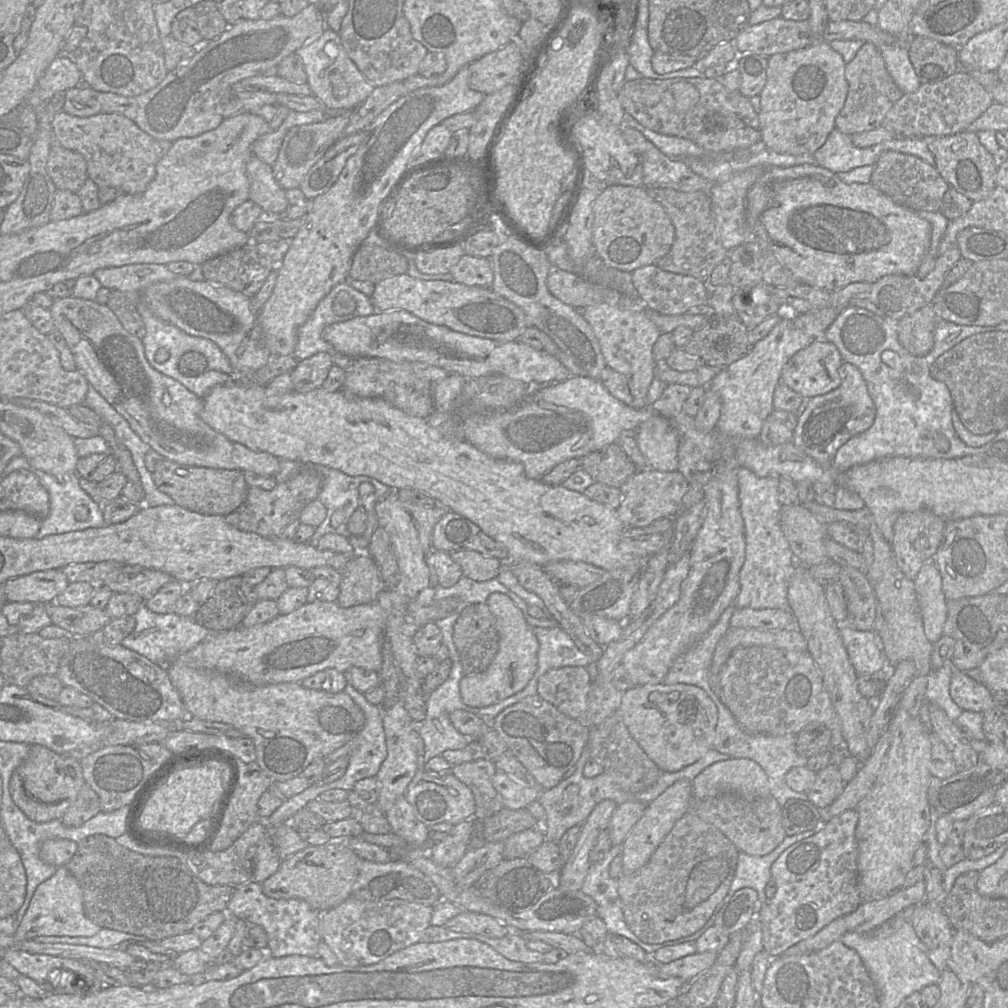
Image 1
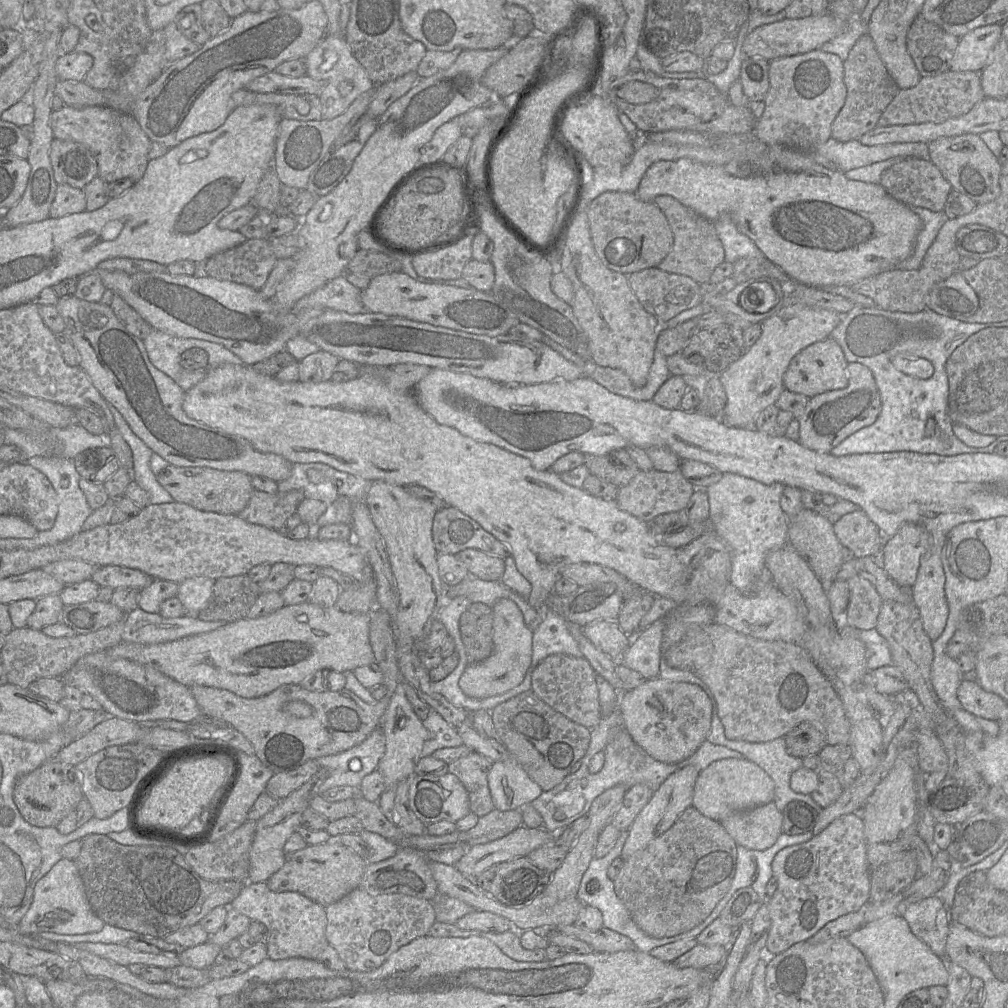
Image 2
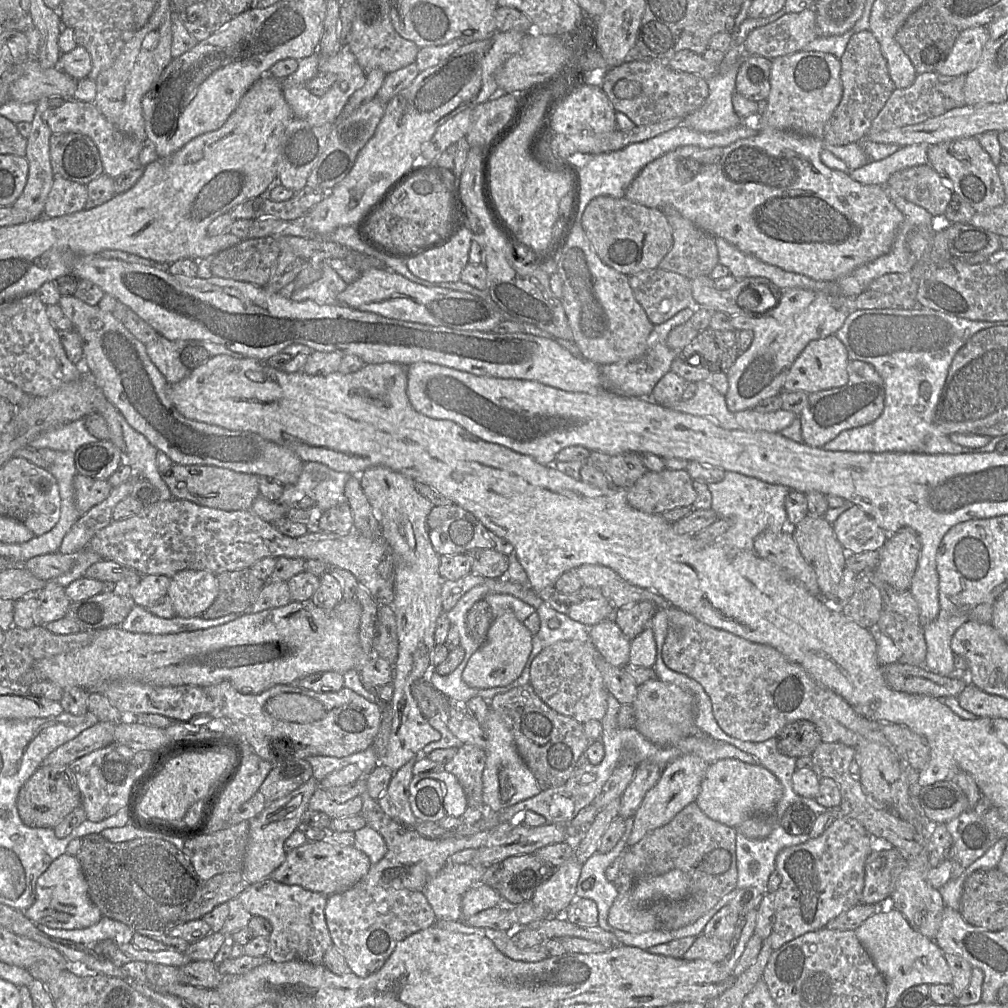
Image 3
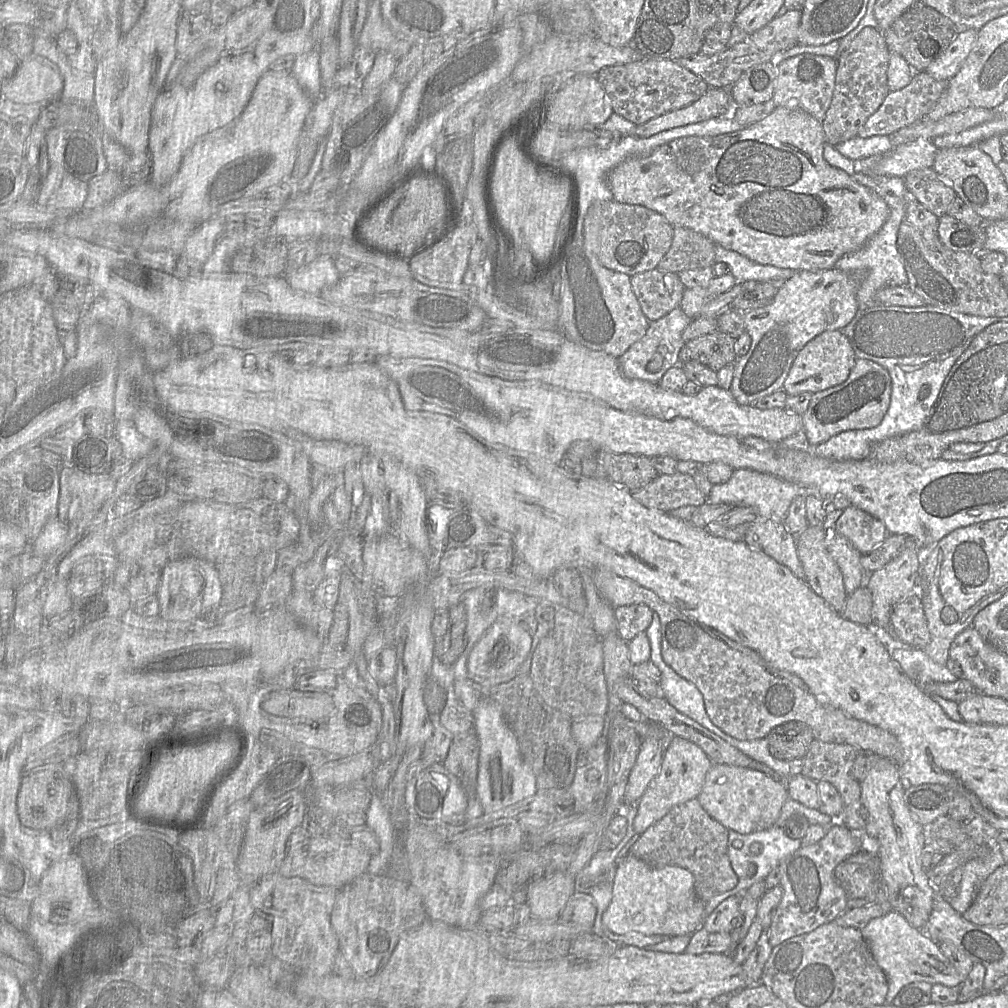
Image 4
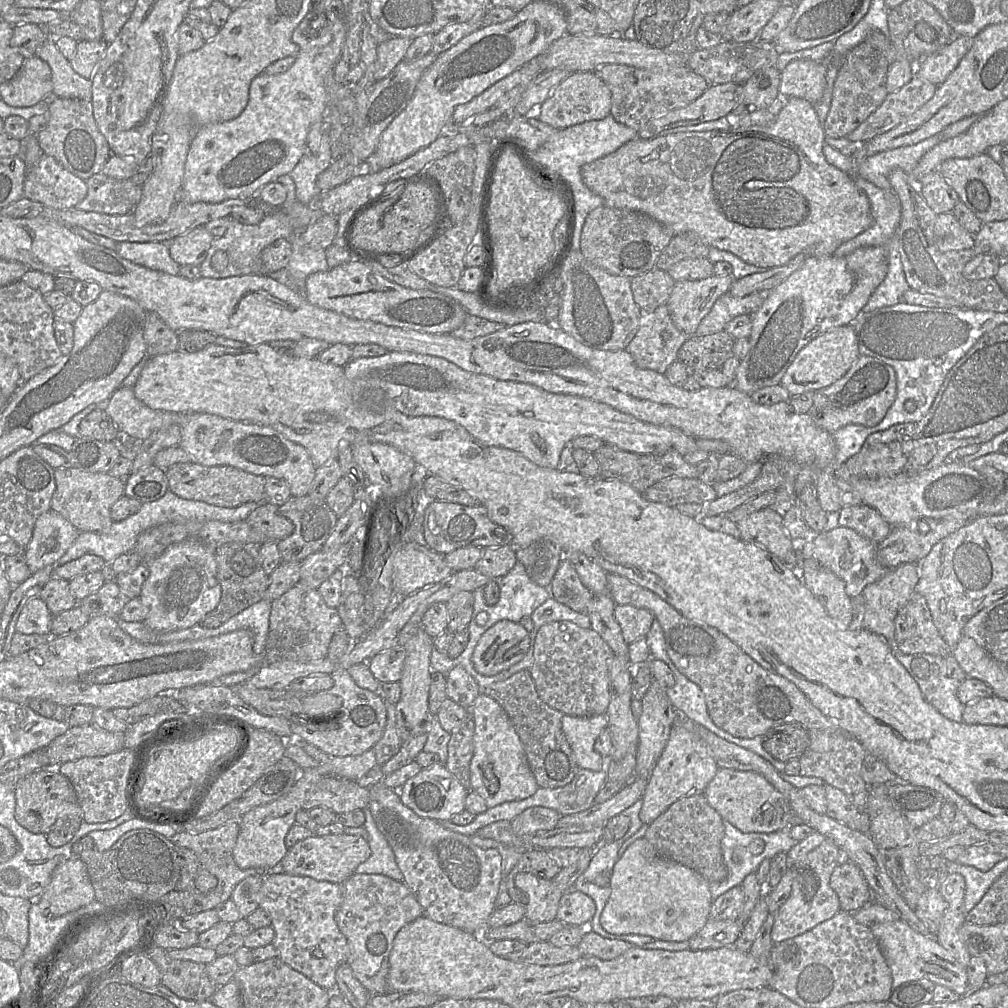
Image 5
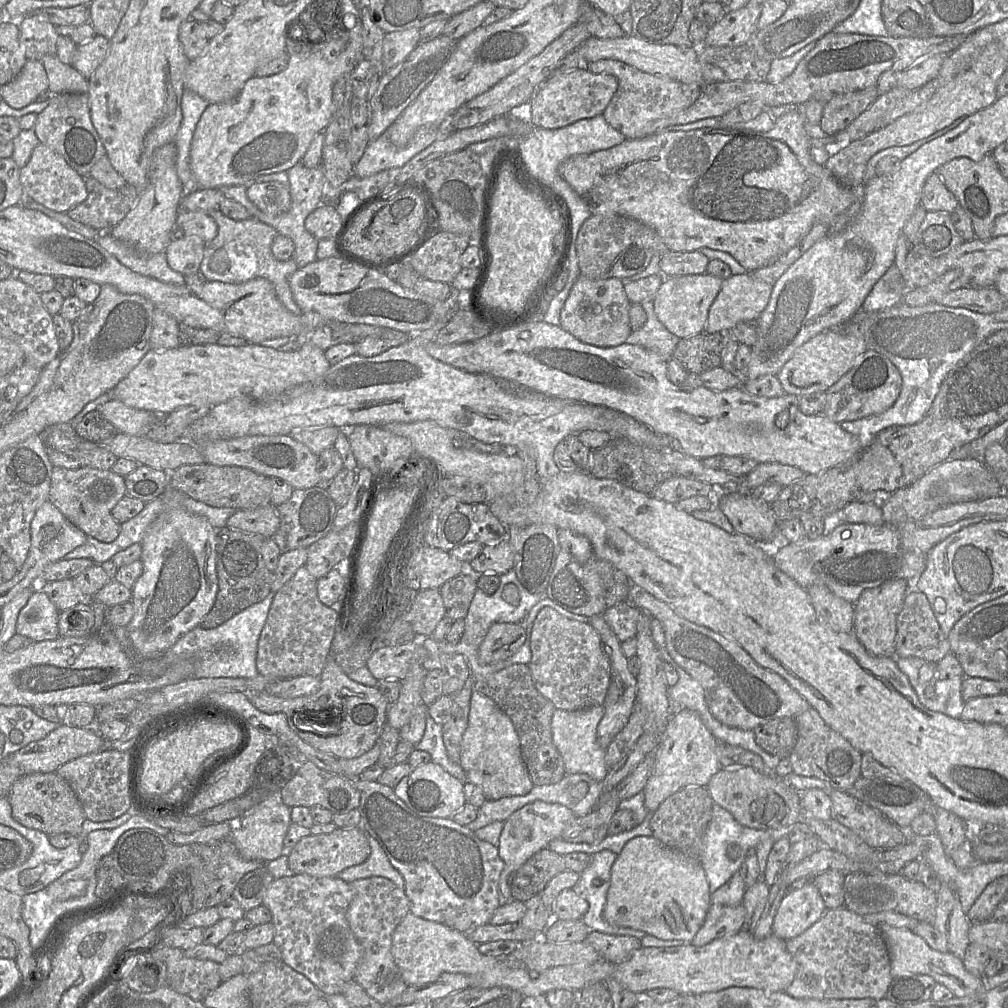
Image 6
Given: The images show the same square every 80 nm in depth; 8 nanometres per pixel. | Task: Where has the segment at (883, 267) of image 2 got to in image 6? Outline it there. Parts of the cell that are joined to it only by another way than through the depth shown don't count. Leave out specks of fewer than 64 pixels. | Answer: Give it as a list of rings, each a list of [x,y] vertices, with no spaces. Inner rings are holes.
[[[795,109],[789,113],[777,117],[774,122],[774,127],[769,131],[752,131],[752,130],[739,130],[736,128],[709,127],[709,128],[699,128],[689,131],[657,132],[643,138],[626,139],[621,144],[611,147],[609,149],[599,150],[589,154],[577,154],[570,156],[559,165],[558,172],[560,176],[572,187],[572,189],[587,203],[592,214],[621,215],[621,216],[628,216],[634,218],[653,228],[660,236],[664,244],[664,247],[671,251],[694,251],[694,250],[700,250],[700,248],[702,247],[708,247],[716,250],[725,251],[731,254],[748,272],[754,272],[757,269],[775,263],[781,256],[783,256],[790,249],[795,247],[811,230],[813,225],[820,223],[831,226],[834,220],[836,220],[841,214],[843,214],[852,205],[852,203],[855,200],[854,194],[849,187],[842,185],[824,165],[817,164],[813,160],[810,154],[812,148],[811,138],[806,133],[805,123],[806,123],[806,118],[804,114],[802,114],[799,109]]]

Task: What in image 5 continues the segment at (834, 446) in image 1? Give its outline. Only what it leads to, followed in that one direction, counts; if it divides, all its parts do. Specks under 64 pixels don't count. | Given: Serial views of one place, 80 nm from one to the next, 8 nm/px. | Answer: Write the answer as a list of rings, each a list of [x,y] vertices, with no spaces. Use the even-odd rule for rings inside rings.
[[[860,355],[842,378],[815,391],[813,405],[808,414],[818,427],[831,434],[850,424],[873,427],[885,417],[896,393],[897,377],[893,367],[871,356]]]

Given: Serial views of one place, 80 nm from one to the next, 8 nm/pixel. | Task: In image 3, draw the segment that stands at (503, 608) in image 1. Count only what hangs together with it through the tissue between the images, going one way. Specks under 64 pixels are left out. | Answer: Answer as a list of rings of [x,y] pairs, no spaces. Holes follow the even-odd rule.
[[[506,610],[492,622],[486,640],[472,654],[462,673],[463,681],[470,687],[487,689],[506,686],[523,672],[532,651],[532,634],[519,621],[512,610]]]

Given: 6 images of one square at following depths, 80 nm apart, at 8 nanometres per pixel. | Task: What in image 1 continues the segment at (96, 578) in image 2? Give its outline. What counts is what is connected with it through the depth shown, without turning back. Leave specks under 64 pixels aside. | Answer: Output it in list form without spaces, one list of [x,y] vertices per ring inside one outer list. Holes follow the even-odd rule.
[[[122,565],[107,574],[100,585],[109,588],[113,593],[137,594],[146,601],[163,585],[173,580],[171,575],[159,570]]]

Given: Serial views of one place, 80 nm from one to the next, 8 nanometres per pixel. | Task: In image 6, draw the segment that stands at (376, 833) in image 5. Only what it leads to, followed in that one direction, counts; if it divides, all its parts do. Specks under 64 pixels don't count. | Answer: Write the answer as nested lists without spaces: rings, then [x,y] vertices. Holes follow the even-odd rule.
[[[367,834],[371,854],[366,861],[341,871],[336,877],[347,883],[370,877],[384,877],[404,889],[403,876],[392,866],[380,844]]]

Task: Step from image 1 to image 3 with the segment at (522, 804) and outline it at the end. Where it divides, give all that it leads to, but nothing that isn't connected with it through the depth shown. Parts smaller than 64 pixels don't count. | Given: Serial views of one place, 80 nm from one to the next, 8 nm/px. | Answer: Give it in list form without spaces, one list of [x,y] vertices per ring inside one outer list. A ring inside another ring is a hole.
[[[491,708],[482,728],[487,740],[486,764],[482,775],[483,801],[486,811],[497,812],[539,794],[542,790],[533,773],[519,755],[513,734],[501,717]]]

